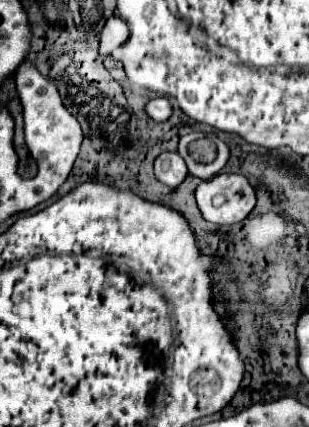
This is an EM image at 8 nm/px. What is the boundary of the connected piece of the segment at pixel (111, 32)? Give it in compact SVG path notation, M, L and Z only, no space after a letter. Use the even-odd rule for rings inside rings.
M109 18L99 34L99 58L107 58L129 36L127 24L121 18Z

